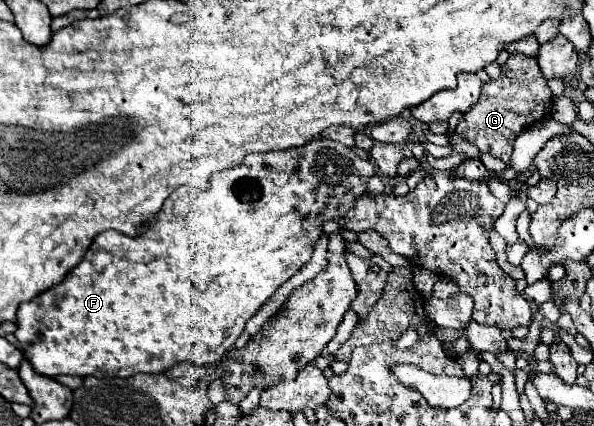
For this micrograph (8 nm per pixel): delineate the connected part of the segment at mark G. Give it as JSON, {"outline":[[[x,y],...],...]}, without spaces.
{"outline":[[[510,55],[508,61],[502,65],[500,79],[490,79],[482,85],[480,101],[476,101],[476,105],[472,105],[472,109],[468,109],[468,113],[464,113],[458,123],[458,135],[480,147],[482,153],[500,157],[508,165],[516,135],[550,115],[550,105],[552,93],[538,69],[536,59],[524,55]]]}

